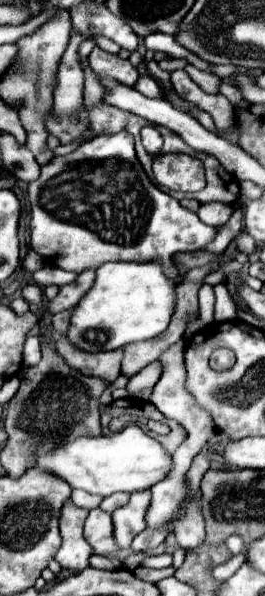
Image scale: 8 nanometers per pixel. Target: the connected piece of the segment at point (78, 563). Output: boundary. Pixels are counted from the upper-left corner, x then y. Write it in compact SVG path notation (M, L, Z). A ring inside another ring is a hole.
M68 499L61 511L59 519L60 536L63 537L61 545L55 559L61 563L63 569L67 571L81 571L89 567L89 557L93 549L83 537L83 523L87 517L87 509L75 507L71 499Z

